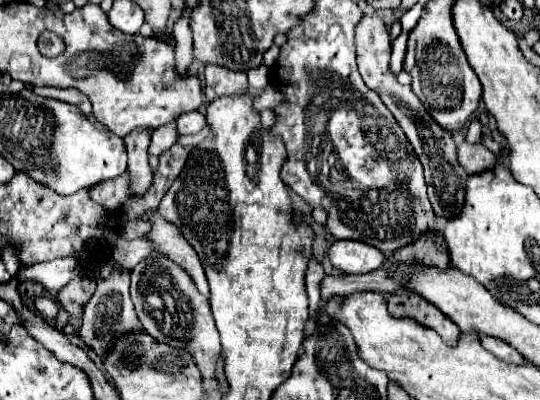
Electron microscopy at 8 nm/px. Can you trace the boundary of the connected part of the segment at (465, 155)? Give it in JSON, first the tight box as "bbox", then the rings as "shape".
{"bbox":[457,141,497,173],"shape":[[[463,141],[457,147],[457,157],[459,157],[459,165],[463,165],[467,173],[479,173],[485,169],[493,169],[497,165],[495,155],[483,143],[473,145]]]}

